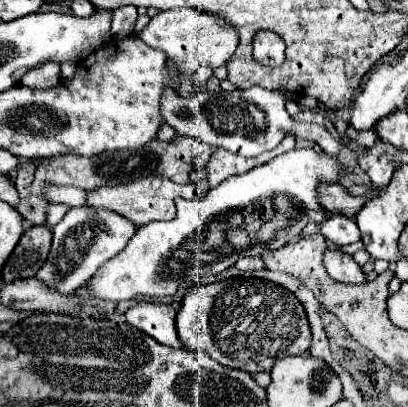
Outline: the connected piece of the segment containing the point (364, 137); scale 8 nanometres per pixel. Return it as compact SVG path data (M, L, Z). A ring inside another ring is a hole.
M350 126L346 129L346 134L349 139L357 141L365 147L372 147L375 144L375 141L379 139L377 133L375 133L375 130L357 132Z

